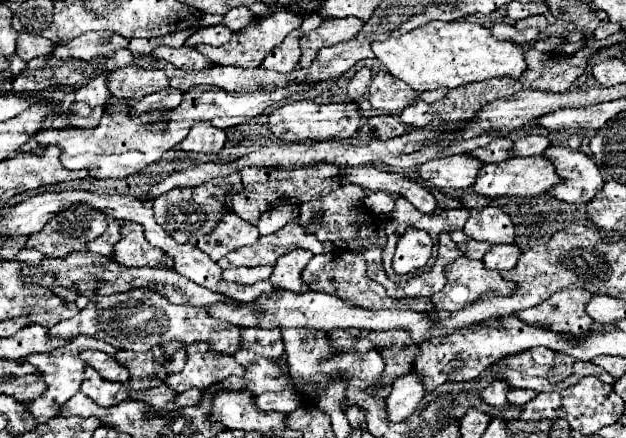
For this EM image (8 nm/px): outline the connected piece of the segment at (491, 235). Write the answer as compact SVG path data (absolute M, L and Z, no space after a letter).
M487 206L483 210L469 210L467 236L473 240L489 244L507 244L515 238L515 228L511 218L497 206Z

